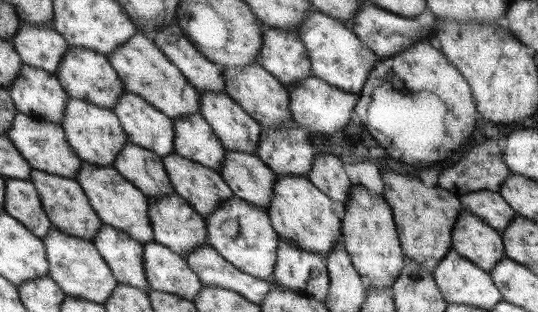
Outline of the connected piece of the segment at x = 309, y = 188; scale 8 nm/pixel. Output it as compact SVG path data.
M277 175L267 215L278 239L316 253L324 259L342 237L341 220L333 213L331 200L305 176Z

